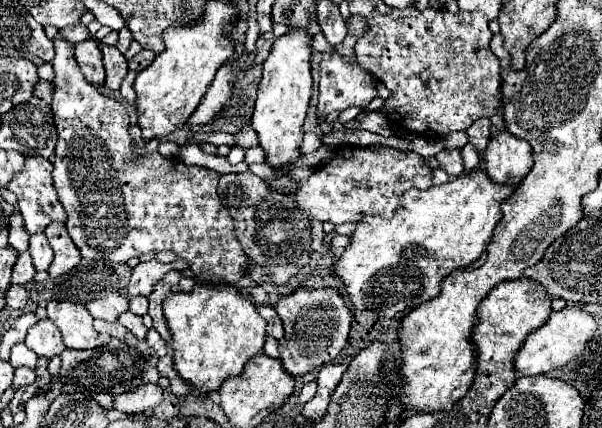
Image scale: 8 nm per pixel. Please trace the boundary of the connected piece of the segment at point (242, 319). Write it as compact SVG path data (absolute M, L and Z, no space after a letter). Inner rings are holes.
M196 285L194 291L190 293L174 293L172 297L168 297L168 301L164 301L164 317L168 331L172 335L170 353L172 353L174 369L184 381L188 381L200 393L218 391L224 379L238 377L246 367L246 363L258 353L262 353L266 341L266 321L258 315L252 297L240 295L230 285L214 285L214 287Z

